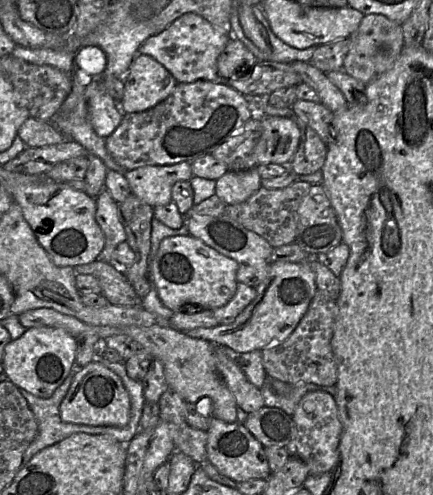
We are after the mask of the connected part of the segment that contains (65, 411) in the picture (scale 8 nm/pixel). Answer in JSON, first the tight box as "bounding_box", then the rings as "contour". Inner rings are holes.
{"bounding_box":[60,360,130,427],"contour":[[[97,360],[82,367],[75,374],[60,404],[60,416],[64,422],[87,426],[124,427],[129,423],[130,410],[130,398],[122,380]]]}

